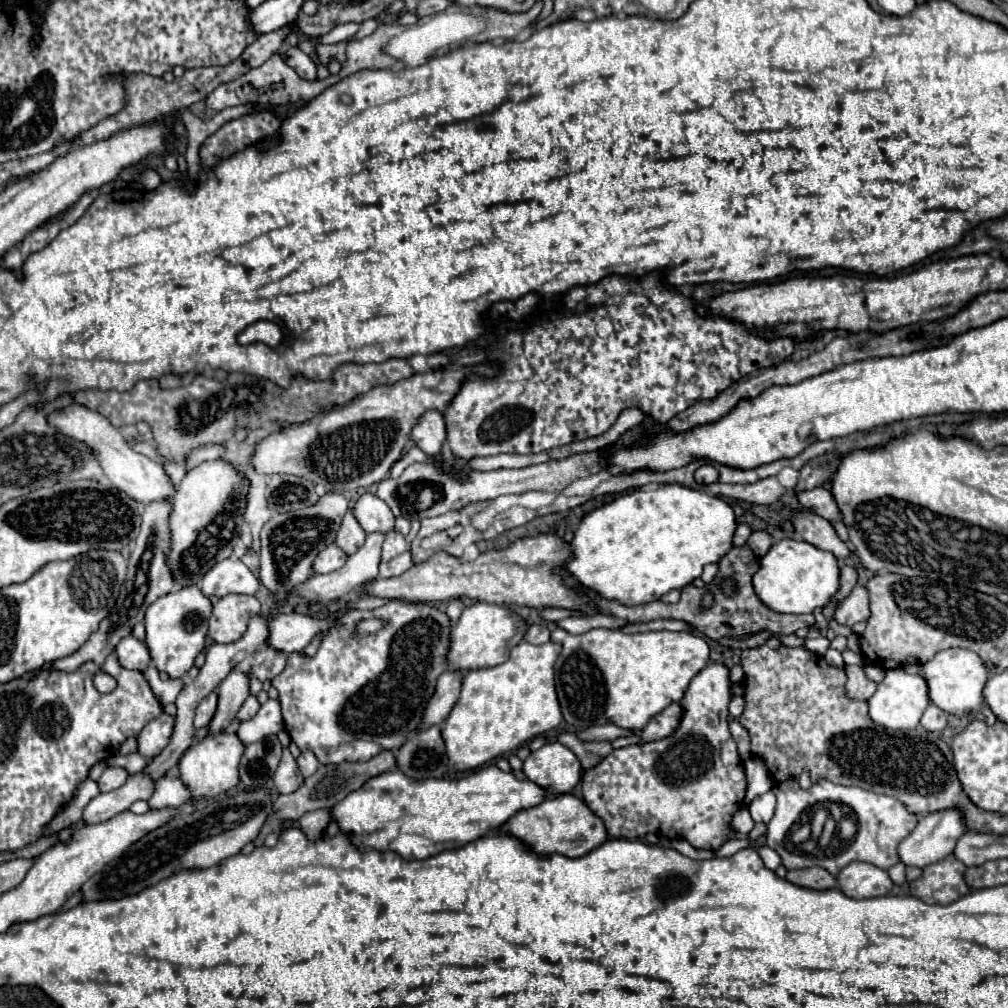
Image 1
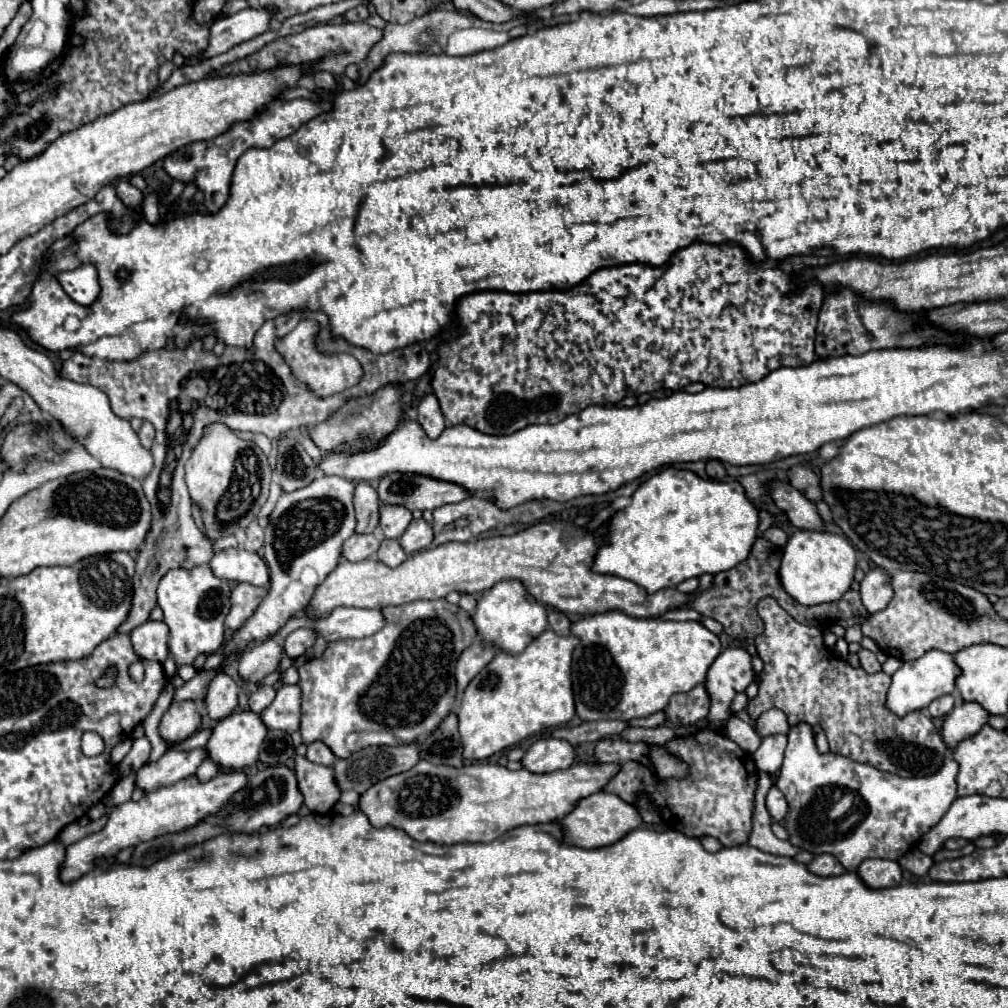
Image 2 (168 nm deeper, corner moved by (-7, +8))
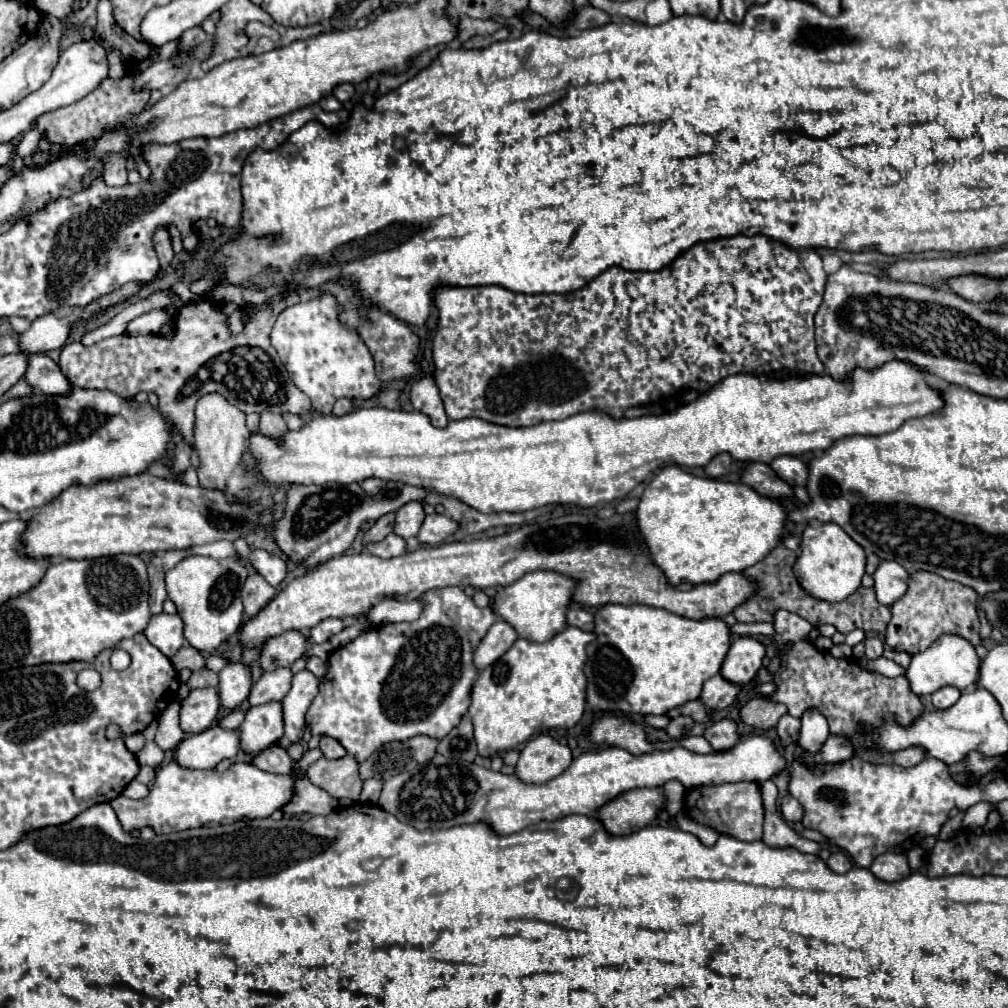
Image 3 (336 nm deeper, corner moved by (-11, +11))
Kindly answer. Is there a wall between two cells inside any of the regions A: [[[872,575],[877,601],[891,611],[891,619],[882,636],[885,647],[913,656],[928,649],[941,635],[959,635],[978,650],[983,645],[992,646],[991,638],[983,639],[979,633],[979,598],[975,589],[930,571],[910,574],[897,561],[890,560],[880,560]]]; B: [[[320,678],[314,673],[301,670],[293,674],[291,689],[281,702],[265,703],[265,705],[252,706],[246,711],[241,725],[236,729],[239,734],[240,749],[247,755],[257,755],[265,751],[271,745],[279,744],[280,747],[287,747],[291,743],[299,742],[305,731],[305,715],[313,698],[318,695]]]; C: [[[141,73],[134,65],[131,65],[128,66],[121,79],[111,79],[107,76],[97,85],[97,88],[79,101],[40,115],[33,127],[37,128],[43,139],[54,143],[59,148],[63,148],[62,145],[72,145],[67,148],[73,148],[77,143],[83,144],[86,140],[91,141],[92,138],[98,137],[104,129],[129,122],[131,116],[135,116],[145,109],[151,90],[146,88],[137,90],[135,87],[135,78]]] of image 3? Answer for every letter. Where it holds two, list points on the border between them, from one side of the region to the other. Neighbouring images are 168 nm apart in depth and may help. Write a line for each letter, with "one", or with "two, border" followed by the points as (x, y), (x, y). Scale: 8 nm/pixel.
A: two, border (910, 574), (906, 590), (889, 606)
B: two, border (281, 702), (283, 734), (278, 743)
C: one

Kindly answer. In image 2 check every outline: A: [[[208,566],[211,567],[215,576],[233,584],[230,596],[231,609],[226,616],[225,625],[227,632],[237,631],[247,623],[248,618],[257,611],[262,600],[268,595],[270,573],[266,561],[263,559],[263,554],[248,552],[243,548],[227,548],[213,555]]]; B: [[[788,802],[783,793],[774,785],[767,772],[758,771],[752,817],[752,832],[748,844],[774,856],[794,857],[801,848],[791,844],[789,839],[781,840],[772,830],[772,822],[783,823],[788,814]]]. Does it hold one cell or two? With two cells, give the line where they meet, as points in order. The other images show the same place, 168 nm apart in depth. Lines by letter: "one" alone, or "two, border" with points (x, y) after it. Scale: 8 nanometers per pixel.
A: two, border (233, 584), (244, 581), (267, 587)
B: two, border (774, 785), (766, 793), (765, 797), (765, 807), (773, 821)

